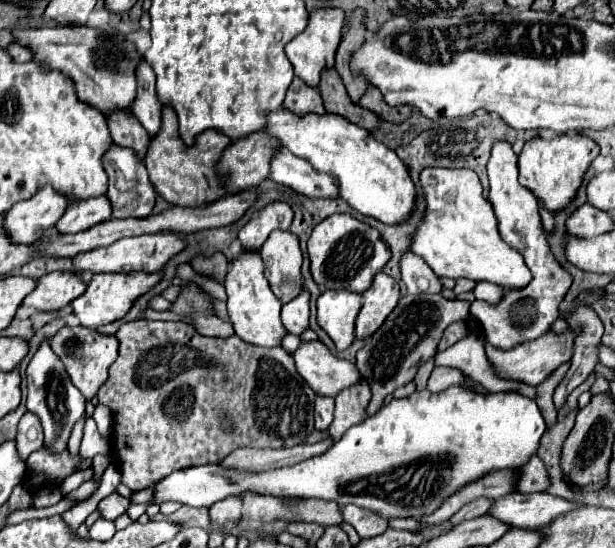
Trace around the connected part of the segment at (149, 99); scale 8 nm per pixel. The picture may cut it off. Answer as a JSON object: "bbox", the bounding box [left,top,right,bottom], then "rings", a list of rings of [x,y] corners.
{"bbox":[133,61,163,137],"rings":[[[147,61],[143,65],[139,65],[137,77],[139,77],[139,87],[137,87],[137,99],[135,99],[135,105],[133,105],[133,115],[145,127],[149,137],[155,137],[161,129],[163,103],[157,97],[155,73],[147,65]]]}

